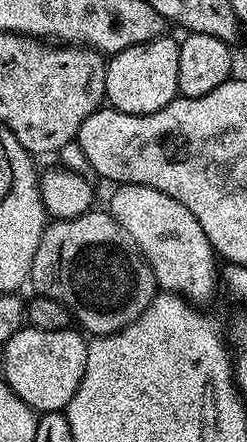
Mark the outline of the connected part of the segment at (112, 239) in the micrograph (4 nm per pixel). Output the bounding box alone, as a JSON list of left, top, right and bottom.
[29,210,156,337]

